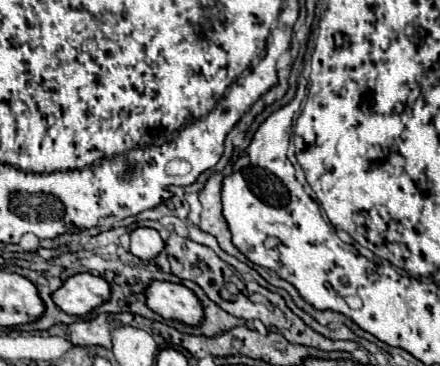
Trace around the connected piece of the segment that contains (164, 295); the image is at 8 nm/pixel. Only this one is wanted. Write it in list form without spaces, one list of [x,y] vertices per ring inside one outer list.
[[[151,282],[145,296],[149,308],[167,320],[175,320],[185,326],[201,326],[205,320],[201,300],[183,284]]]

